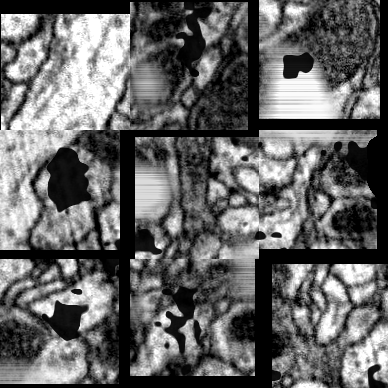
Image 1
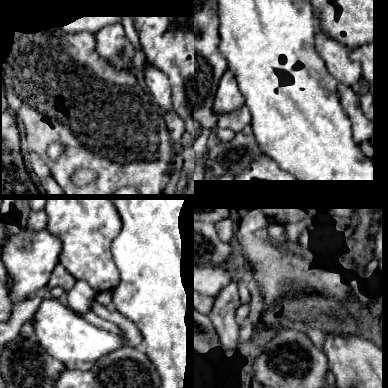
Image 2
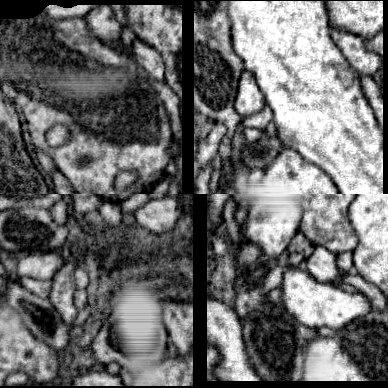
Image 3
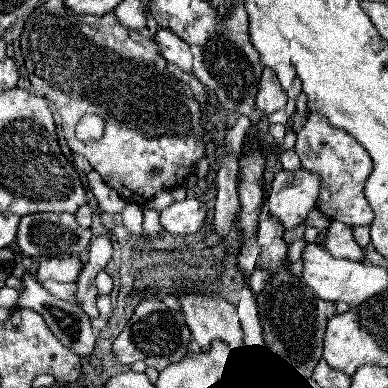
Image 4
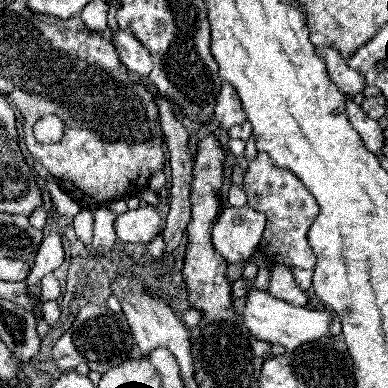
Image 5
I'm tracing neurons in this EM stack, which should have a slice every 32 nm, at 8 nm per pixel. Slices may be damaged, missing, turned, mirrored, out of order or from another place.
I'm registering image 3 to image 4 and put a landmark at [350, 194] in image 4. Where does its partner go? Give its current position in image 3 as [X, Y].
[334, 219]

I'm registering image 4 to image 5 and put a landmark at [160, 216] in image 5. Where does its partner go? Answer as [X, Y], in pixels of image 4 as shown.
[208, 208]

